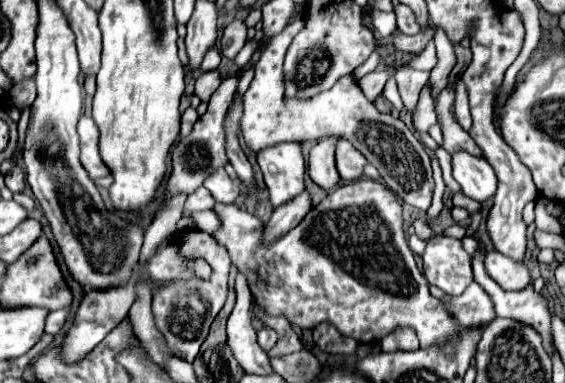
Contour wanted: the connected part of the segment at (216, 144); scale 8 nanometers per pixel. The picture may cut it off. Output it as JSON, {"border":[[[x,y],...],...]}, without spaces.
{"border":[[[233,76],[233,78],[227,78],[223,80],[223,84],[213,92],[211,100],[209,100],[209,108],[205,112],[205,116],[201,116],[193,128],[193,132],[187,136],[187,138],[181,138],[175,146],[173,146],[173,152],[171,152],[171,162],[173,162],[173,172],[171,172],[171,178],[169,178],[169,196],[177,194],[177,192],[195,192],[205,176],[209,176],[211,172],[215,172],[217,168],[225,166],[229,162],[227,158],[227,152],[225,152],[225,128],[223,128],[223,122],[225,122],[225,114],[231,106],[231,98],[237,90],[237,82],[239,82],[239,76]]]}

